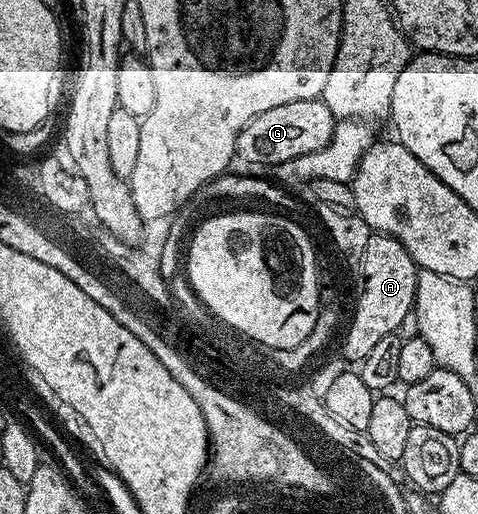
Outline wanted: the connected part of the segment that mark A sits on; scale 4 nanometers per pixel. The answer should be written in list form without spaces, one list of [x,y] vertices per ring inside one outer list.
[[[373,232],[366,251],[362,251],[358,262],[360,268],[360,294],[356,297],[356,310],[352,313],[352,322],[348,325],[348,334],[344,337],[344,357],[353,363],[359,363],[370,355],[373,349],[386,335],[396,333],[404,320],[409,320],[416,304],[416,274],[418,267],[414,259],[398,243],[398,239],[386,233]]]

